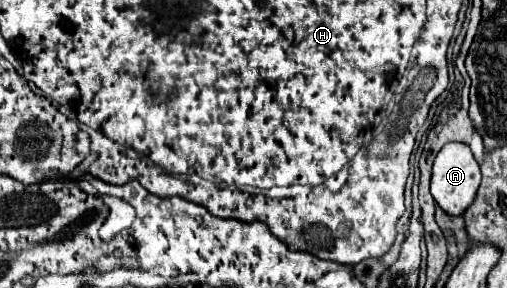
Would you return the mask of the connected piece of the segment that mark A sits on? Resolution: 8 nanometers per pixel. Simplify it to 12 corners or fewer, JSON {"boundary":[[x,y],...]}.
{"boundary":[[447,143],[433,161],[431,195],[461,215],[481,183],[469,145]]}

